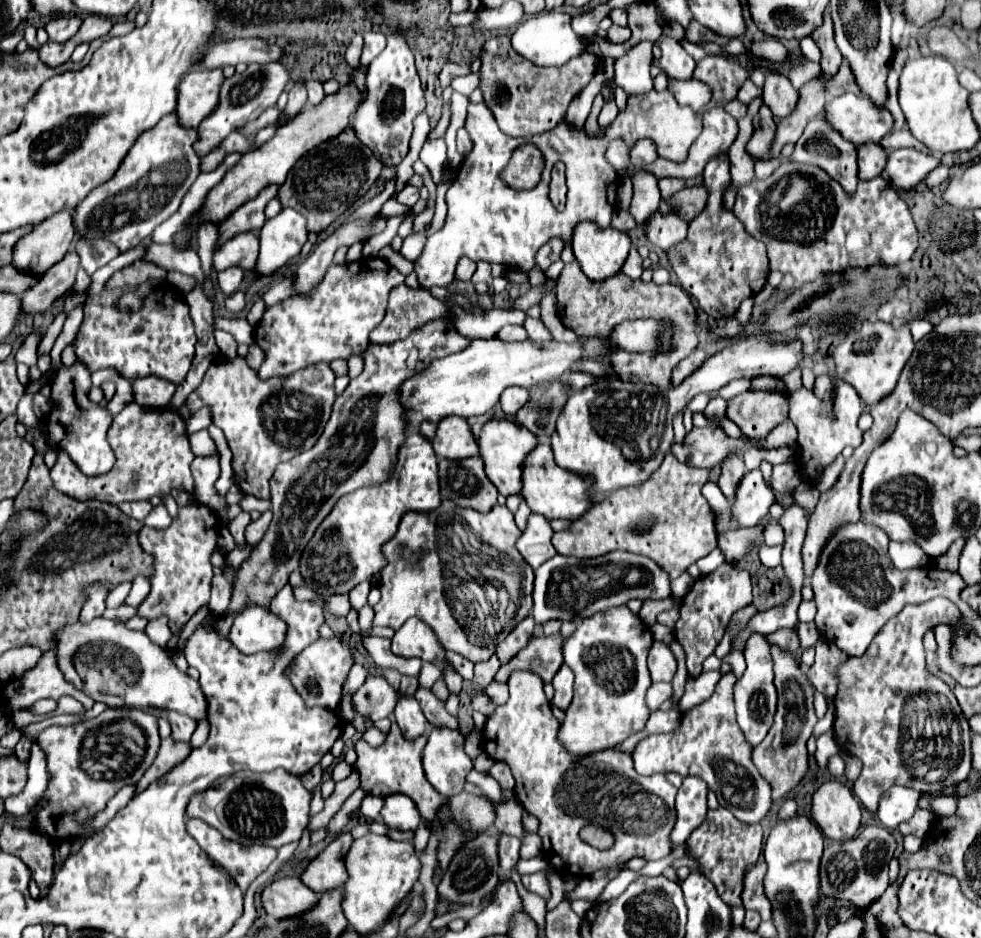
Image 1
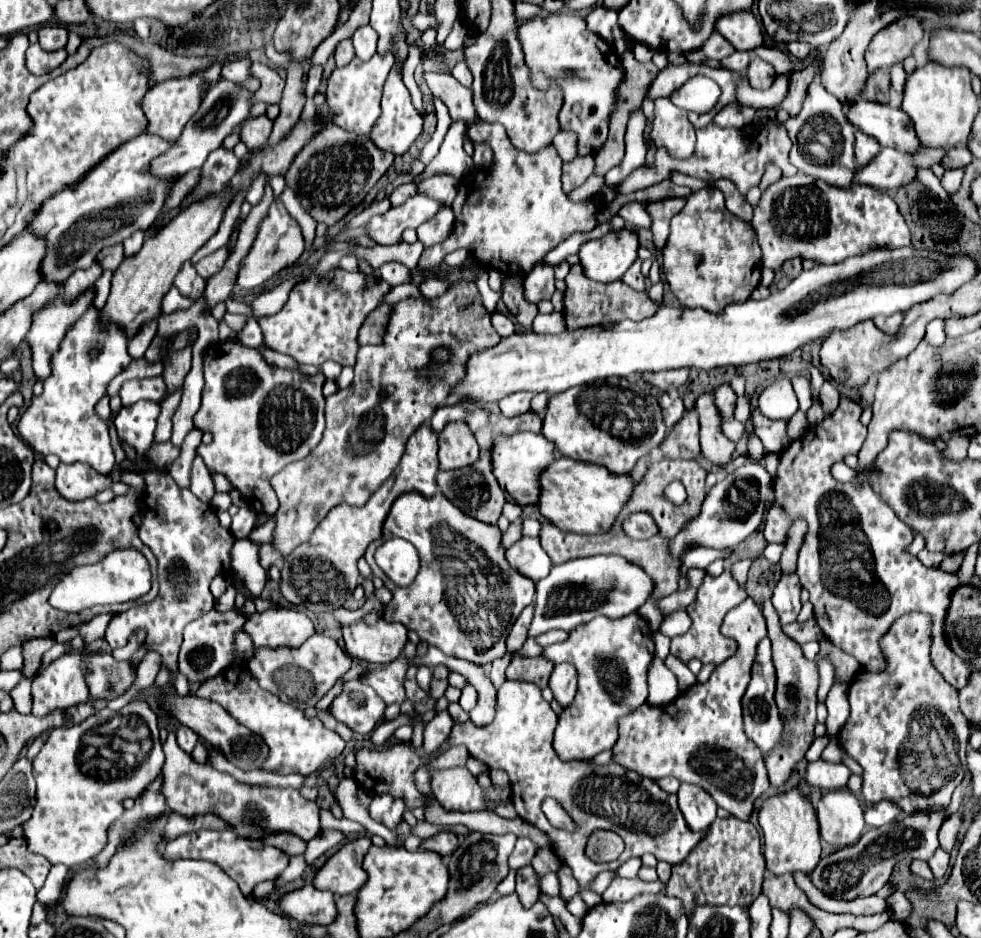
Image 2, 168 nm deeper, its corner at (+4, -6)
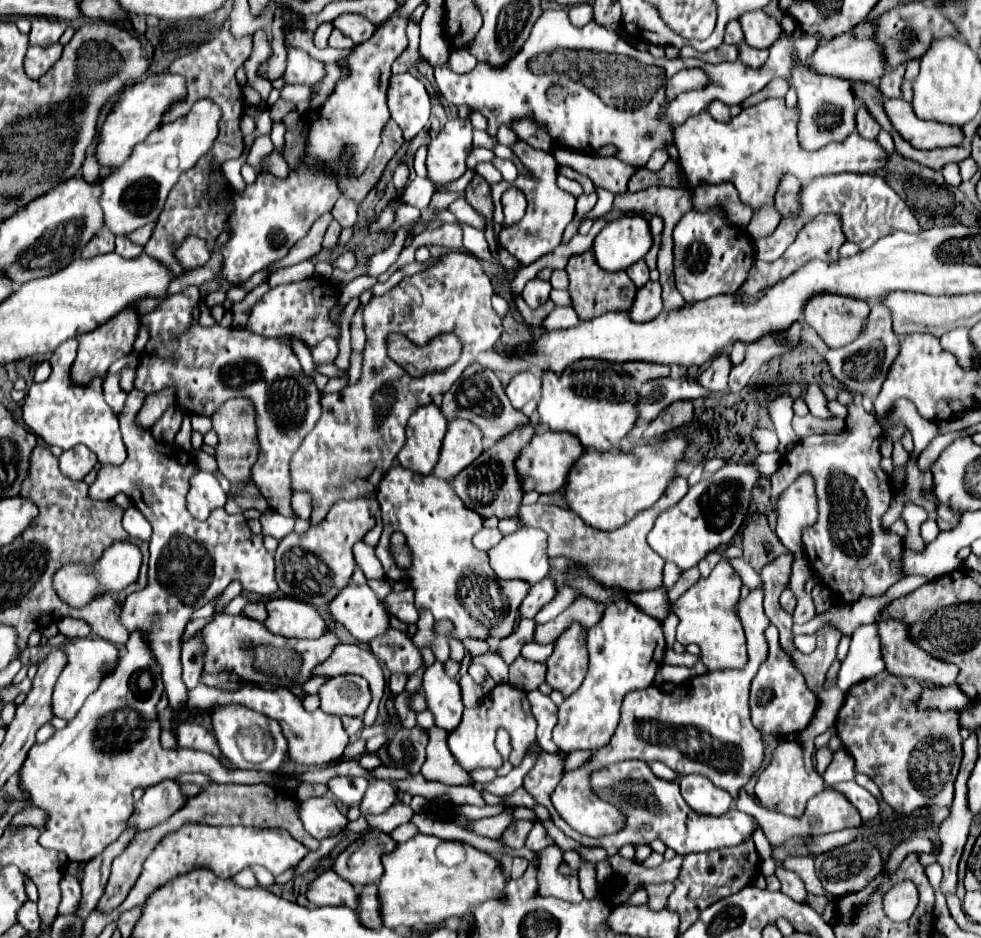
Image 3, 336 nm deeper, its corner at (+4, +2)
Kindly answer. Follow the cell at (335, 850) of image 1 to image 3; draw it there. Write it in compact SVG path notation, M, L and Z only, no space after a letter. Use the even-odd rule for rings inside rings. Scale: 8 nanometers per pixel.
M369 830L343 854L339 854L333 870L359 890L383 876L381 856L391 852L395 846L397 842L389 834L381 830Z

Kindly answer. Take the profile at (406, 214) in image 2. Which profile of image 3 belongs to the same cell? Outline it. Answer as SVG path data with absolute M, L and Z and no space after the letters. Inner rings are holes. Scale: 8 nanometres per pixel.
M451 118L429 142L427 170L431 182L447 184L465 174L465 160L473 146L473 126L469 118Z

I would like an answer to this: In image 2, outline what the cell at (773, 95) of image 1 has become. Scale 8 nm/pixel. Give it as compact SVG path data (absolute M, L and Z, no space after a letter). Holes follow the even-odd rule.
M753 56L751 64L747 68L747 78L749 78L749 84L753 88L767 90L773 84L773 80L775 80L775 68L771 64L767 64L765 60Z

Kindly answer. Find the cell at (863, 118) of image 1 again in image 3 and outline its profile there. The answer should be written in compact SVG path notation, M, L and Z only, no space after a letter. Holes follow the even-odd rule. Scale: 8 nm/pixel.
M887 98L885 112L891 118L897 132L911 142L915 148L931 150L941 146L961 146L963 128L951 124L939 124L929 120L919 120L913 112L913 106L903 98Z

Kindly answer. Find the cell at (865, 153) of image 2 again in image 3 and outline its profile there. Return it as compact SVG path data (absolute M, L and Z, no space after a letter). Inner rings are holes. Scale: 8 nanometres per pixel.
M863 104L857 110L857 130L867 140L875 140L877 134L881 132L881 126L875 122L875 118L869 114L869 110Z

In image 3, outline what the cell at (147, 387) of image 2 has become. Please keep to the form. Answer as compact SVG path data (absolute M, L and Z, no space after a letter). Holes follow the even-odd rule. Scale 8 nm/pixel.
M187 286L179 294L165 298L151 314L141 316L141 326L149 328L149 342L139 358L135 388L145 394L153 394L165 388L177 388L178 405L189 414L203 414L203 416L213 416L215 408L223 404L223 400L239 398L239 396L251 398L257 408L257 432L261 444L261 454L257 464L251 468L251 478L261 488L273 510L277 510L283 516L297 518L291 508L293 488L291 488L289 462L291 456L301 446L303 438L313 430L313 426L321 416L321 404L319 404L321 394L317 392L317 386L311 380L311 376L307 376L305 372L301 384L301 364L289 344L291 336L263 338L263 336L251 336L245 328L221 328L221 326L203 328L195 322L197 300L201 300L199 288Z

